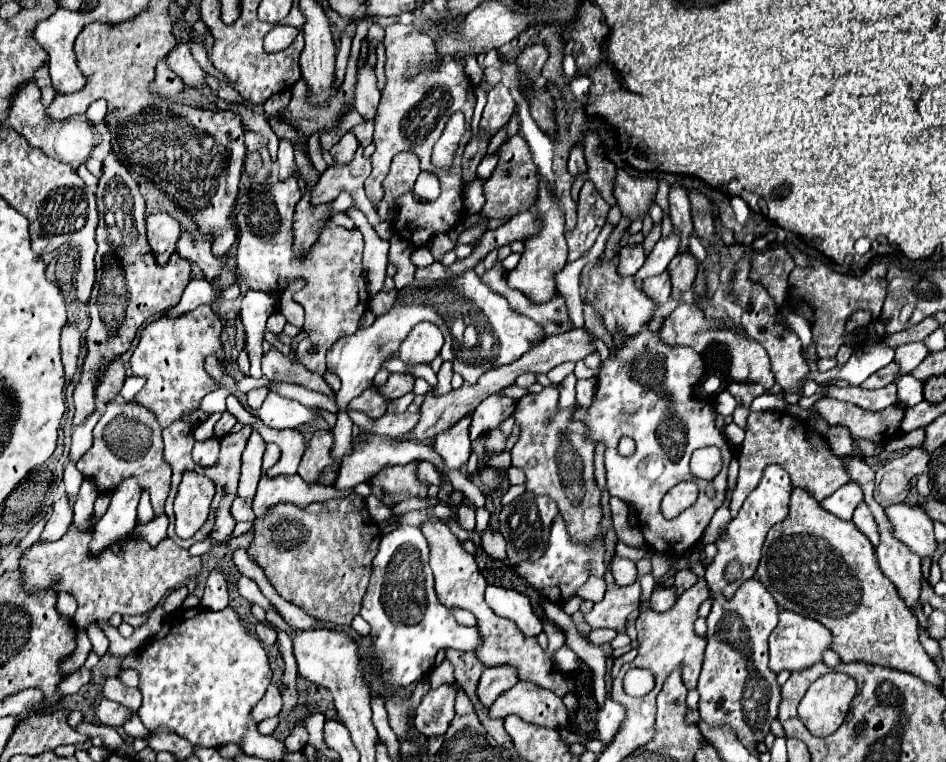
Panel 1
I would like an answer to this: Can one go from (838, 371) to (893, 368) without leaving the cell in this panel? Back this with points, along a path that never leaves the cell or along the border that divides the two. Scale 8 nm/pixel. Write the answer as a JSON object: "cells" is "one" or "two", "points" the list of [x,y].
{"cells":"two","points":[[861,386],[862,382],[867,380],[874,372],[885,368],[894,360]]}

